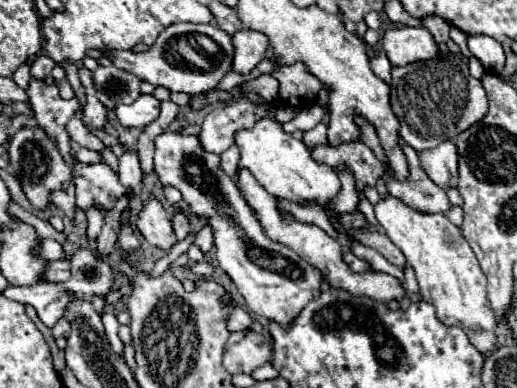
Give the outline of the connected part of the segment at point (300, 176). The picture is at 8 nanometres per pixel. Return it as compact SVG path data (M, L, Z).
M262 118L256 122L252 130L240 130L236 134L236 144L240 148L240 166L238 168L248 168L256 182L270 192L276 198L294 202L294 204L316 204L326 210L330 218L336 218L342 230L350 236L354 230L366 230L368 222L366 216L360 210L348 212L348 214L334 214L334 198L340 194L340 180L338 174L322 164L314 162L310 158L310 150L304 146L304 142L292 138L292 134L286 134L278 122L272 122L270 118Z

